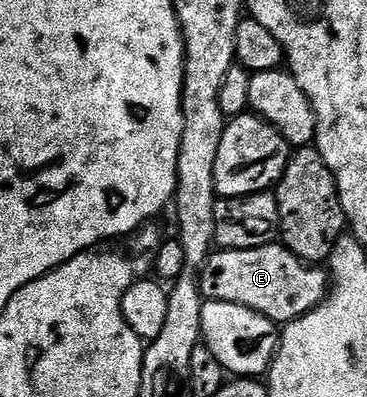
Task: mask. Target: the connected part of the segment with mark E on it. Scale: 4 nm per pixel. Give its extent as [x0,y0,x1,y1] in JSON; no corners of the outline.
[198,241,330,325]

